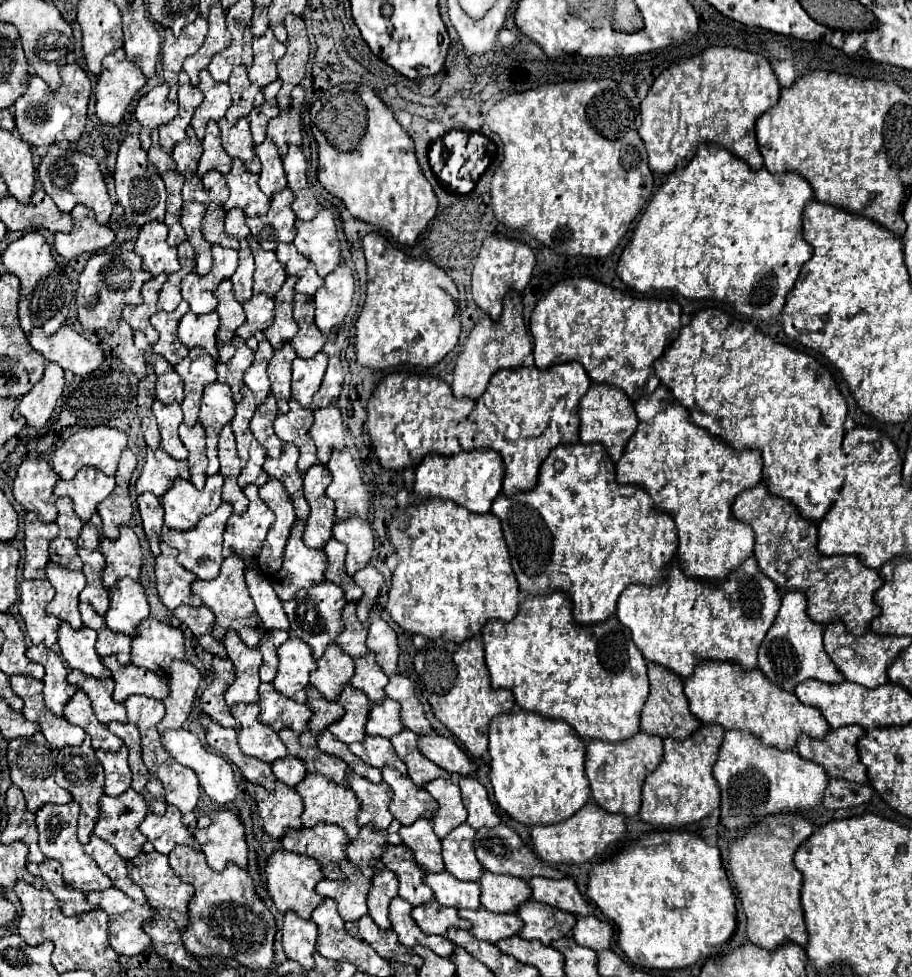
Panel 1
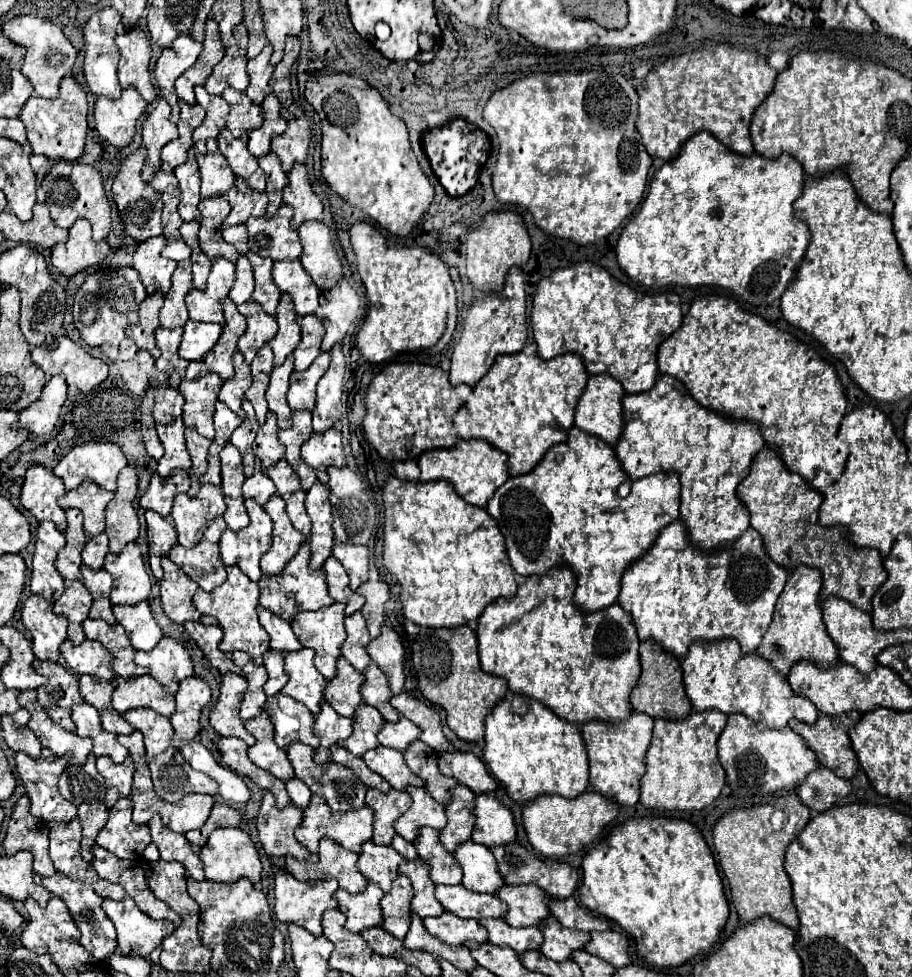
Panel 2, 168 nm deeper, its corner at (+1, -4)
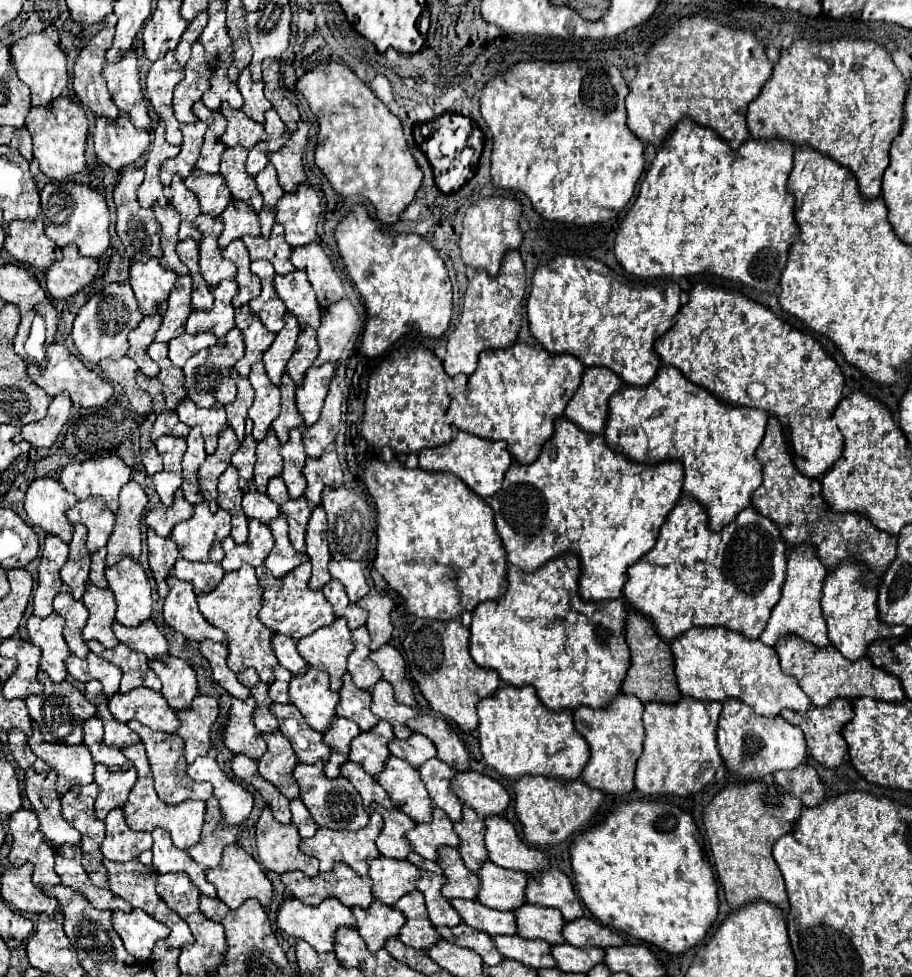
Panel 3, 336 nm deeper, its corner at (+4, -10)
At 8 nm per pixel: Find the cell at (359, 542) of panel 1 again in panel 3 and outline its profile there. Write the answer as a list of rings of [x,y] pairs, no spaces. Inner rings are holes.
[[[342,559],[342,561],[330,561],[330,575],[338,581],[342,581],[342,585],[346,587],[348,599],[352,603],[356,603],[360,597],[364,597],[368,593],[368,583],[362,571],[362,563],[360,561],[350,561],[350,559]]]

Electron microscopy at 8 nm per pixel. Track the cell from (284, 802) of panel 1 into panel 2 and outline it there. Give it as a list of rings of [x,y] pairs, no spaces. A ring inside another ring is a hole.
[[[287,805],[285,809],[271,809],[269,815],[259,817],[257,831],[263,851],[271,857],[285,857],[293,855],[299,861],[317,863],[317,859],[293,837],[295,827],[301,825],[303,811],[295,805]]]

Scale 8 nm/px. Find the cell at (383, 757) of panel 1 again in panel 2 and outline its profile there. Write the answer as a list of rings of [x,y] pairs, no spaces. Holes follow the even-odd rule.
[[[379,745],[377,749],[367,751],[363,755],[363,761],[367,763],[367,767],[371,771],[375,771],[383,779],[387,779],[391,783],[391,787],[397,791],[405,791],[409,785],[423,787],[423,781],[407,767],[401,751]]]

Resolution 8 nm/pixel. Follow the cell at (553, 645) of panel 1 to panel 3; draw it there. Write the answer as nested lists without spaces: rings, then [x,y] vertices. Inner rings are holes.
[[[572,553],[560,555],[540,567],[536,573],[508,571],[506,595],[480,603],[472,611],[470,655],[480,667],[496,669],[500,679],[512,687],[532,685],[538,699],[550,711],[578,709],[582,705],[600,709],[608,707],[620,693],[622,681],[630,665],[630,649],[626,645],[626,609],[622,599],[584,601],[578,595],[580,563]]]

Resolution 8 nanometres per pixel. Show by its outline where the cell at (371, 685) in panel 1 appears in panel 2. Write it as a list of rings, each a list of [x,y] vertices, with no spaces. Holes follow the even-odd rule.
[[[371,663],[363,675],[365,675],[365,683],[363,683],[363,687],[361,687],[363,701],[365,701],[367,705],[379,709],[385,721],[395,723],[395,721],[399,719],[399,713],[397,713],[397,711],[391,707],[391,703],[389,703],[389,699],[393,697],[393,693],[391,693],[391,689],[389,689],[389,683],[387,683],[385,673],[383,673],[375,663]]]

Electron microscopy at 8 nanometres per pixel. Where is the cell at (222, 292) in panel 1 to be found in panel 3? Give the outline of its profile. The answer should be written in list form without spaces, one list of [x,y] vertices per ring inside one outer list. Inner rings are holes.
[[[236,327],[228,331],[222,343],[216,343],[206,353],[196,353],[184,365],[184,379],[186,379],[184,387],[188,391],[188,397],[192,397],[192,401],[196,401],[196,405],[200,407],[212,407],[216,401],[222,405],[232,403],[236,397],[236,383],[230,377],[230,369],[242,355],[244,355],[244,339]]]

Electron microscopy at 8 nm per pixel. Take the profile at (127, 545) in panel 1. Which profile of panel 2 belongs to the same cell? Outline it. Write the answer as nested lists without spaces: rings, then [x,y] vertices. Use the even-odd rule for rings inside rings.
[[[127,543],[119,555],[109,553],[105,557],[105,569],[113,575],[113,605],[137,605],[147,601],[151,593],[151,579],[145,571],[137,543]]]

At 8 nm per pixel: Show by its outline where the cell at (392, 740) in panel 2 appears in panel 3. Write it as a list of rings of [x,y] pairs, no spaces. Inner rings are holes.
[[[412,733],[408,739],[392,739],[388,743],[388,749],[394,757],[400,757],[408,761],[412,767],[420,767],[424,761],[436,757],[436,747],[432,741],[420,733]]]

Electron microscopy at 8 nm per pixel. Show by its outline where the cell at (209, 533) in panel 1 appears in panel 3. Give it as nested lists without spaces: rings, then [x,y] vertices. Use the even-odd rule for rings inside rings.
[[[216,541],[216,545],[212,545],[212,549],[210,549],[208,561],[196,561],[194,563],[194,561],[178,559],[172,573],[182,581],[192,583],[194,591],[198,595],[200,593],[210,593],[218,587],[218,583],[224,577],[224,569],[220,567],[220,561],[222,561],[222,547]]]

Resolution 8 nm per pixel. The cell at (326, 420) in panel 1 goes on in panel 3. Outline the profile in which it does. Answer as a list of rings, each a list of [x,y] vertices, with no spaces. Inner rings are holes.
[[[324,451],[320,457],[308,457],[304,465],[304,477],[308,481],[304,497],[312,505],[320,505],[322,489],[326,485],[330,487],[342,485],[342,469],[336,451]]]

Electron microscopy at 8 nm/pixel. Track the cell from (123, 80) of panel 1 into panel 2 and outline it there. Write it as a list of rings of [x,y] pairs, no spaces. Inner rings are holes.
[[[135,87],[123,89],[119,99],[97,97],[95,103],[95,129],[103,141],[113,147],[127,147],[135,137],[135,125],[145,113],[147,103]]]

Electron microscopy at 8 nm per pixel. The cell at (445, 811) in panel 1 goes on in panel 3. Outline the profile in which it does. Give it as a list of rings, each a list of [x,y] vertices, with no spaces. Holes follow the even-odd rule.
[[[462,805],[462,819],[454,823],[454,831],[460,837],[458,853],[470,871],[476,871],[482,861],[488,859],[484,847],[484,819],[478,817],[468,805]]]

